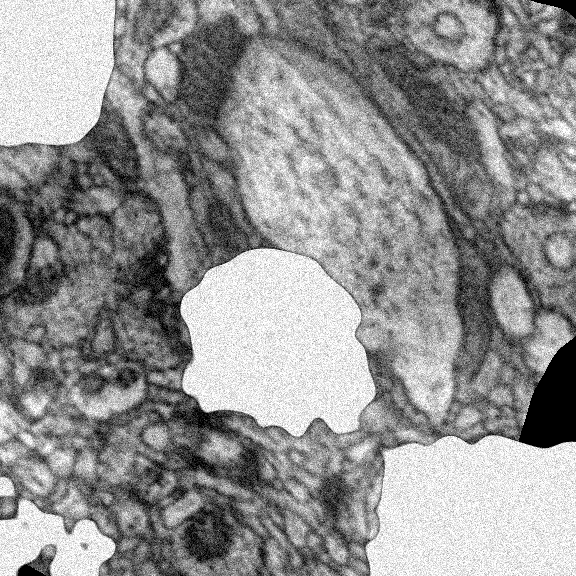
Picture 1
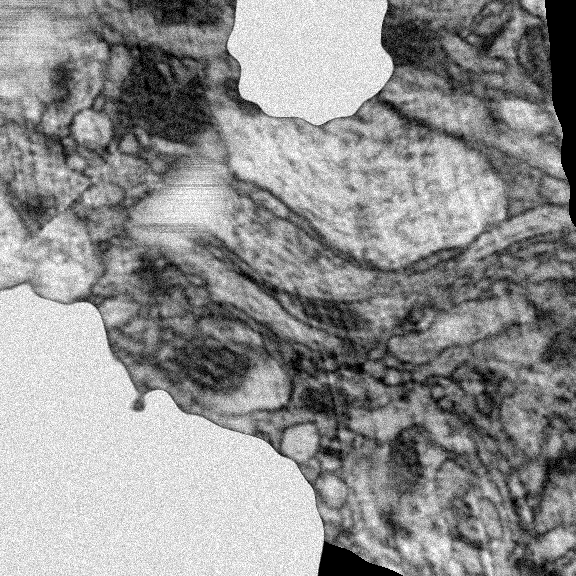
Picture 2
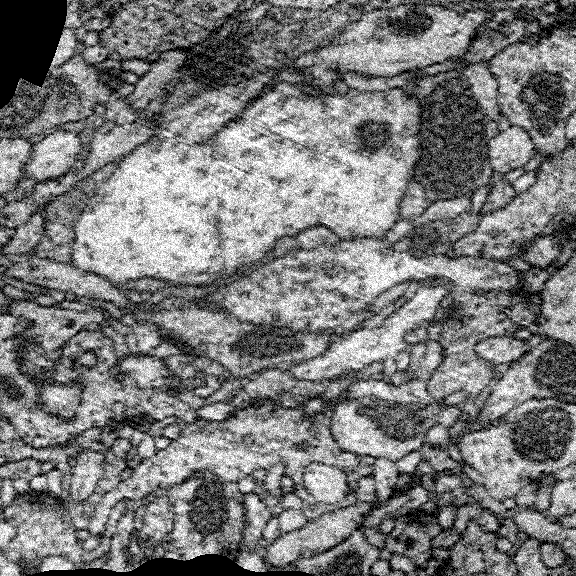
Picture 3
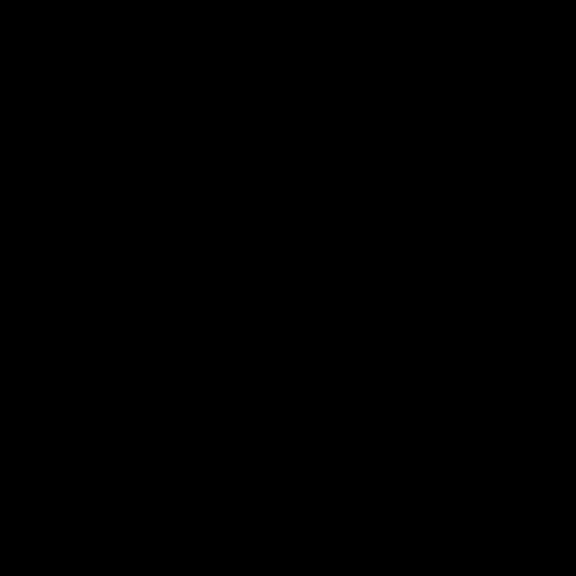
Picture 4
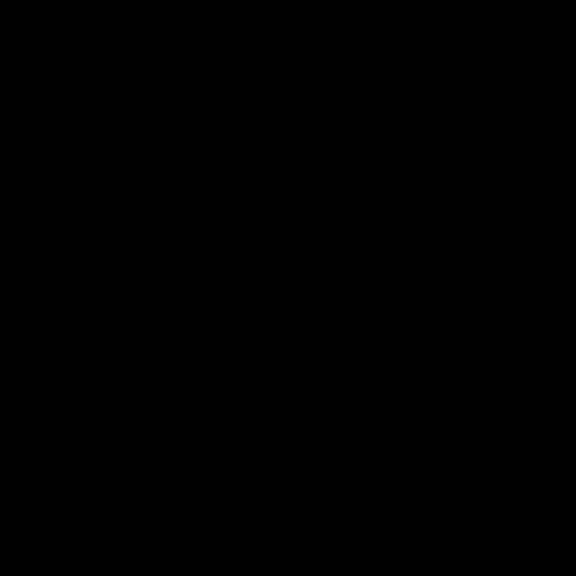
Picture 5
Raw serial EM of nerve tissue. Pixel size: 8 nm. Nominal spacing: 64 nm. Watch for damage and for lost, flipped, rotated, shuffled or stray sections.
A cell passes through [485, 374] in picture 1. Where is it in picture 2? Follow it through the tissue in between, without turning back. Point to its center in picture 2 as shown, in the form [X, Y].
[561, 194]

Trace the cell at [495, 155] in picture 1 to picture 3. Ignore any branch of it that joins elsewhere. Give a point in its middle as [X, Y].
[148, 88]

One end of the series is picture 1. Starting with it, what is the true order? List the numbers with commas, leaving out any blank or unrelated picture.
1, 3, 2

